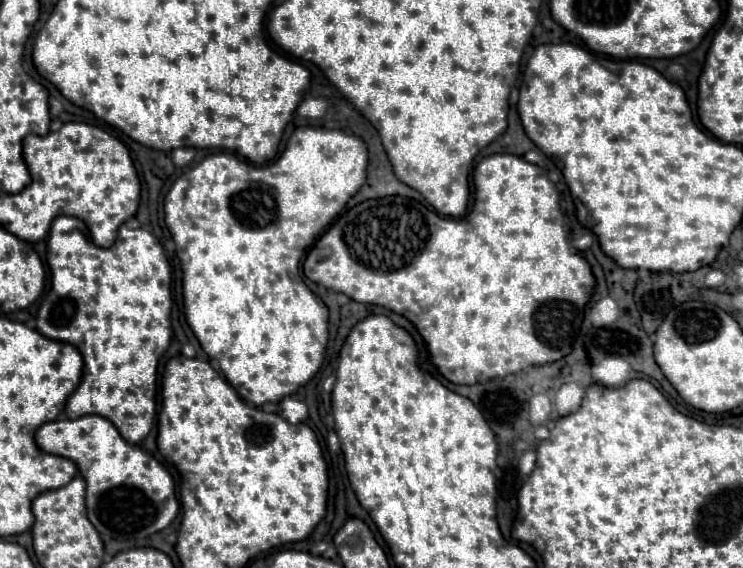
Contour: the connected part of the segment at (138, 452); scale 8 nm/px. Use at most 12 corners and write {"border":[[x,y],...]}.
{"border":[[103,416],[47,422],[89,520],[141,540],[179,514],[175,480]]}

